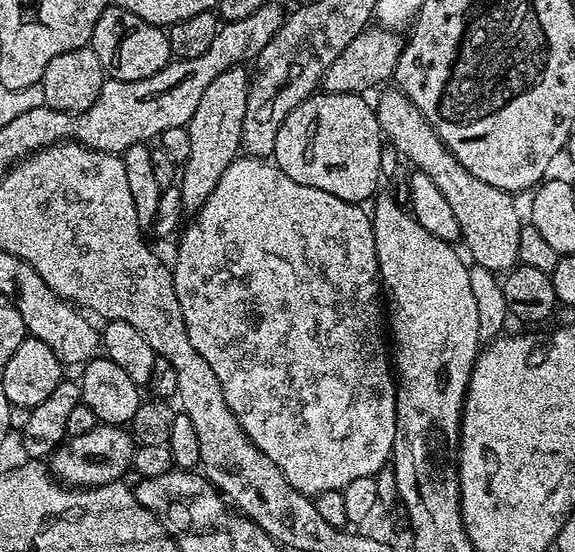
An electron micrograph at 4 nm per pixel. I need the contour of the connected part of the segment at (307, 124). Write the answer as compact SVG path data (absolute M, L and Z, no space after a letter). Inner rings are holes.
M312 93L296 109L289 111L281 123L273 154L274 164L289 175L289 179L305 183L305 187L329 191L329 195L337 195L337 199L370 202L380 192L385 138L374 104L367 99L357 93Z

